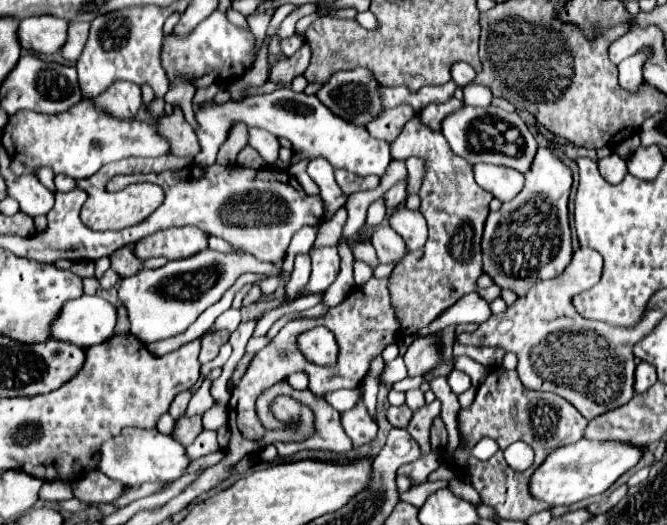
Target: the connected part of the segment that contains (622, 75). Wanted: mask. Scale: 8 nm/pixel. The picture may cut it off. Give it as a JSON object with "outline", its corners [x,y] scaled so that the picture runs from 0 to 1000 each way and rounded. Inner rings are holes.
{"outline":[[[961,91],[952,107],[937,110],[925,133],[928,133],[928,156],[934,160],[934,168],[940,171],[955,171],[958,160],[964,160],[964,126],[967,118],[976,110],[976,91]]]}

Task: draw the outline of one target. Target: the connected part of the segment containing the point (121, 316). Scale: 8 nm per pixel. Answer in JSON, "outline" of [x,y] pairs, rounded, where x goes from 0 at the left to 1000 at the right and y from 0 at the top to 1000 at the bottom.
{"outline":[[[175,579],[175,621],[172,621],[172,636],[190,636],[190,632],[193,632],[190,594],[187,594],[184,579]]]}

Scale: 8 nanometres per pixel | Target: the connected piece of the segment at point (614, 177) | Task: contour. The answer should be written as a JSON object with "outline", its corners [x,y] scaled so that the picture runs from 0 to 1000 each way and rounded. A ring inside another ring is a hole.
{"outline":[[[913,293],[913,297],[901,301],[895,312],[898,312],[901,335],[913,350],[928,350],[937,339],[937,331],[940,331],[940,312],[931,301],[925,301],[922,293]]]}

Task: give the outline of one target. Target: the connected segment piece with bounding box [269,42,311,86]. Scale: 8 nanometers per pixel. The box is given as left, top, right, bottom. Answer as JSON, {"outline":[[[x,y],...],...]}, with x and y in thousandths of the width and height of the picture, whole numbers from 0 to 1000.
{"outline":[[[457,80],[454,91],[448,91],[448,99],[442,99],[436,110],[421,110],[418,118],[412,118],[403,149],[415,160],[433,164],[442,145],[457,137],[457,130],[463,126],[463,114],[466,114],[466,95],[463,95],[463,84]]]}

